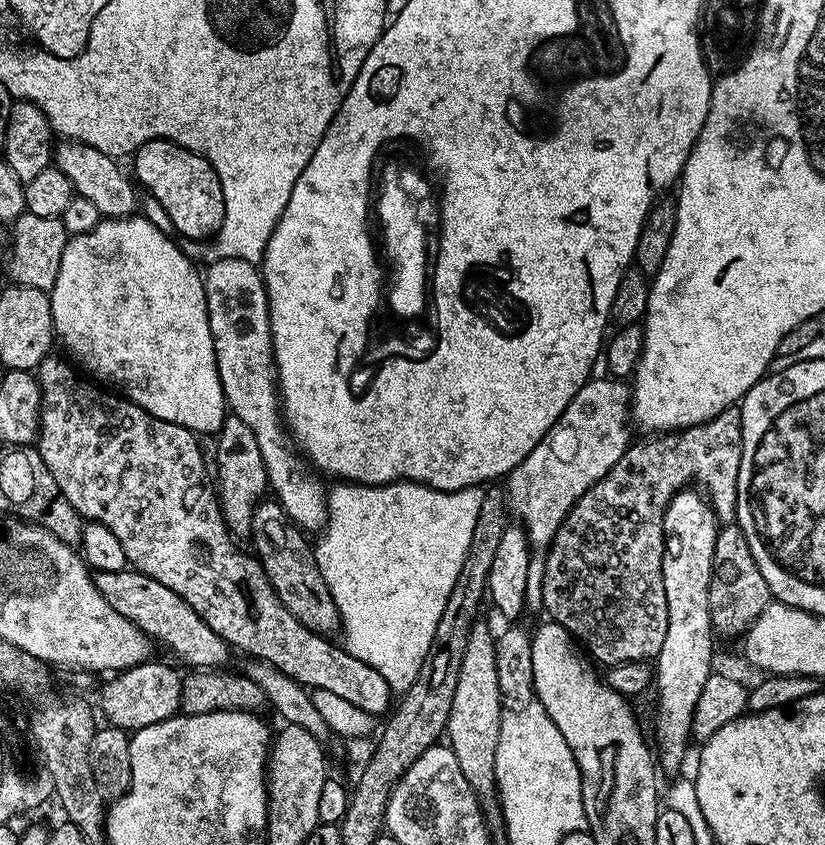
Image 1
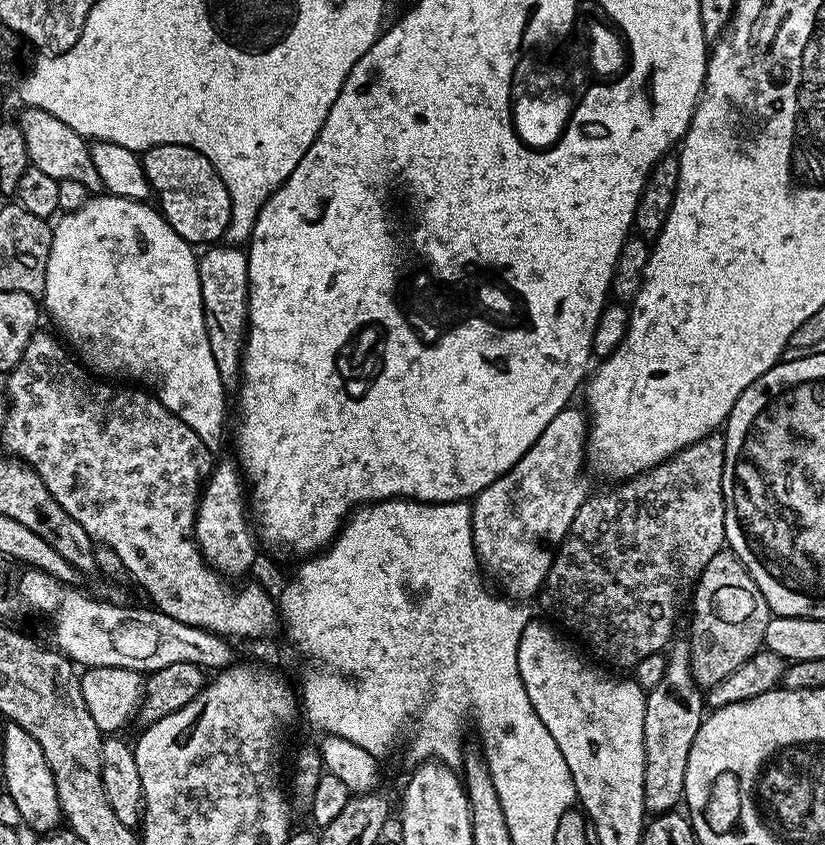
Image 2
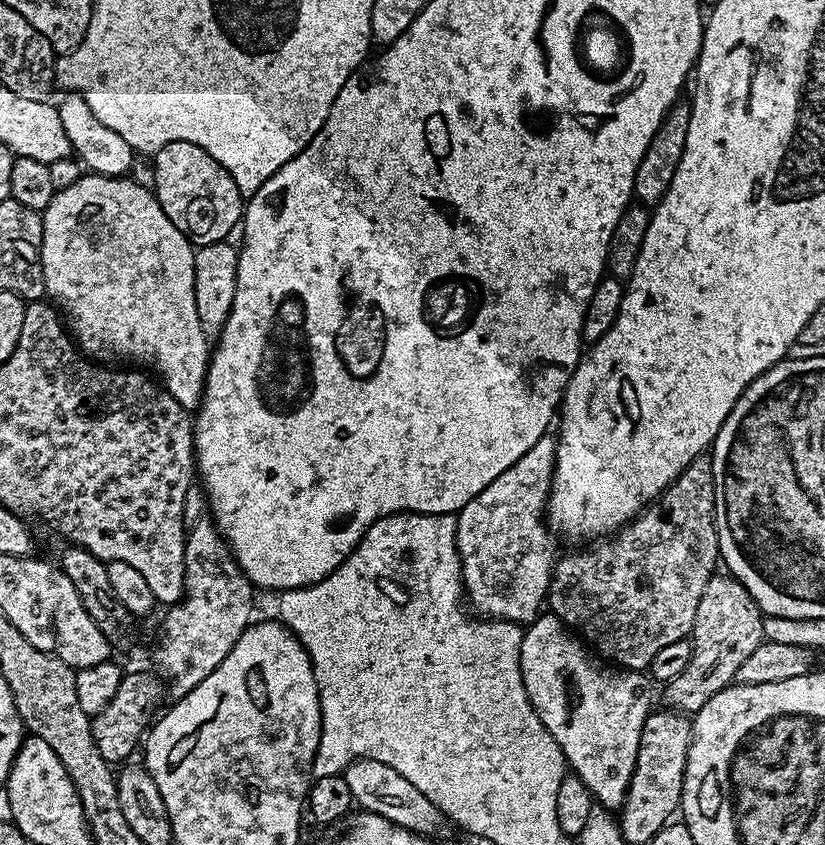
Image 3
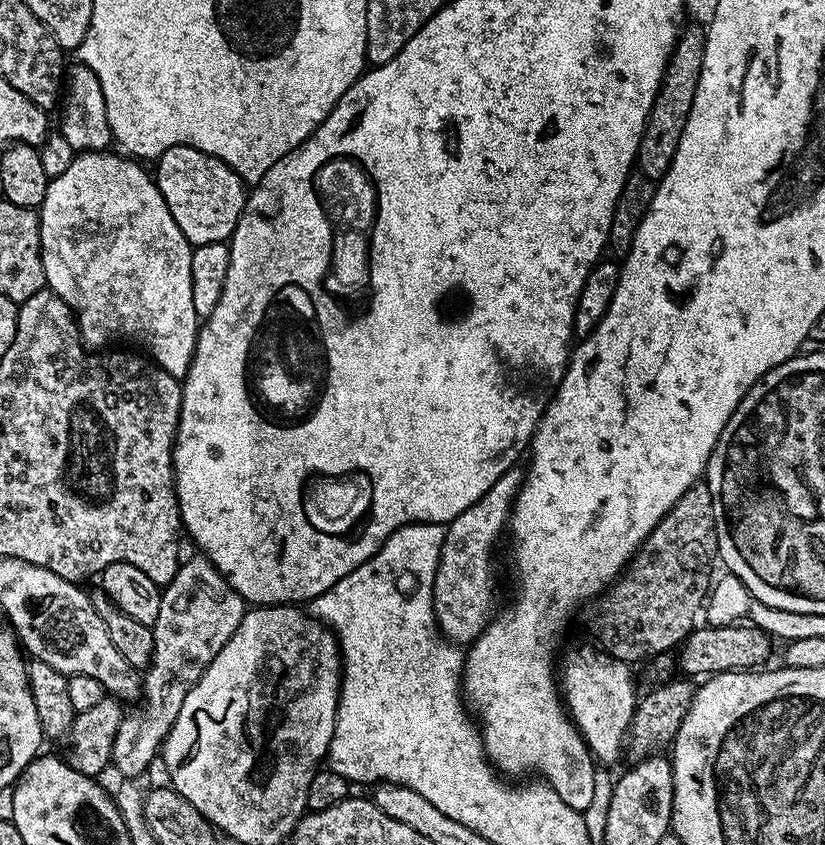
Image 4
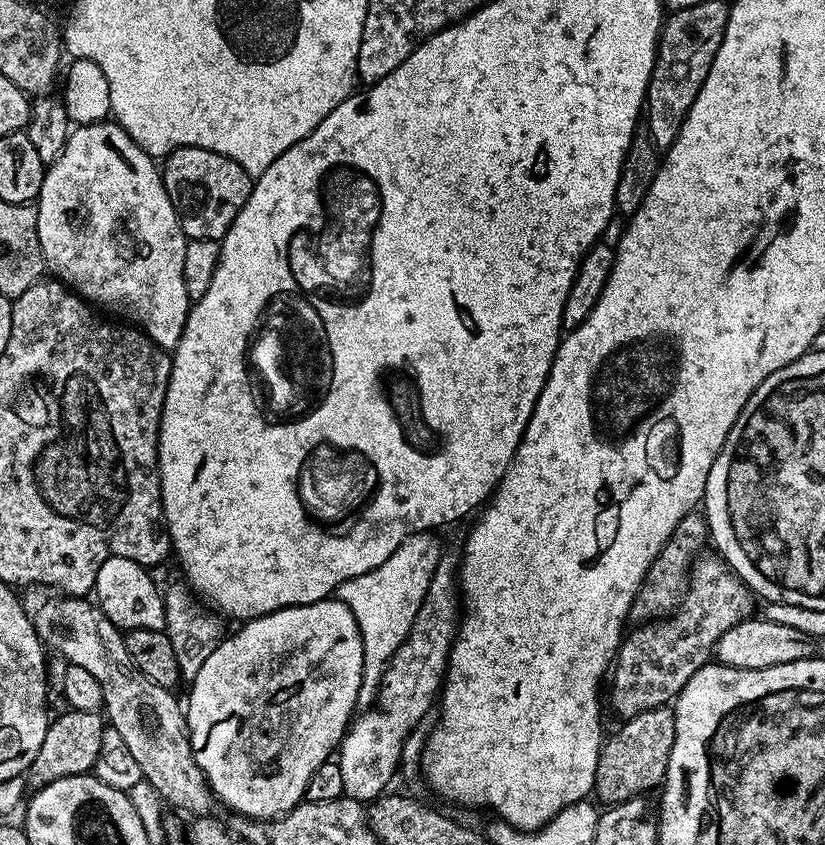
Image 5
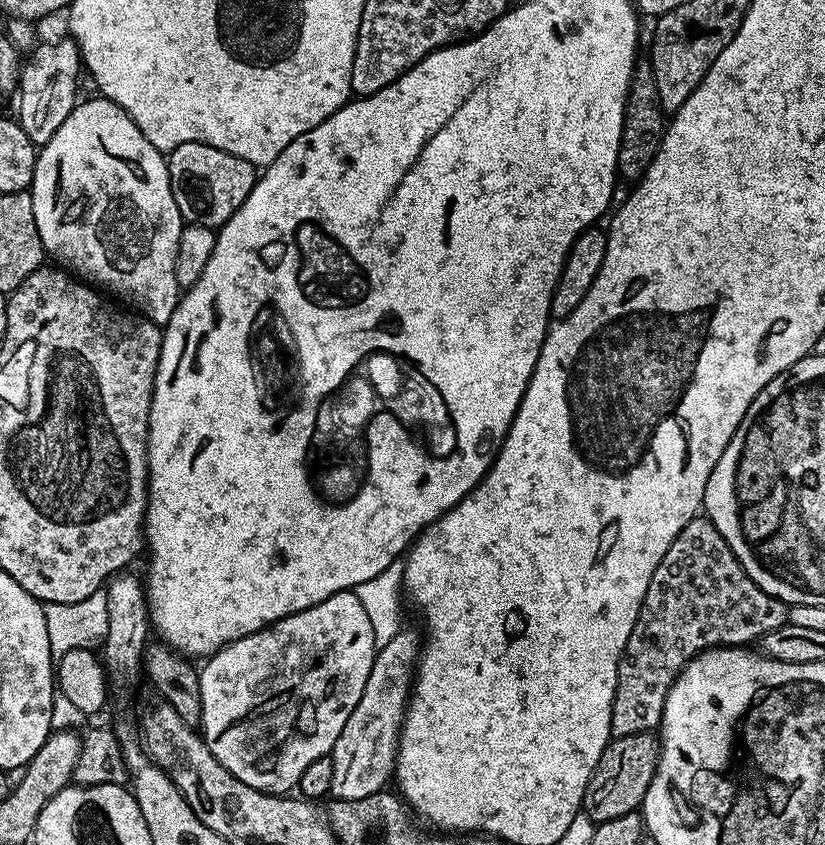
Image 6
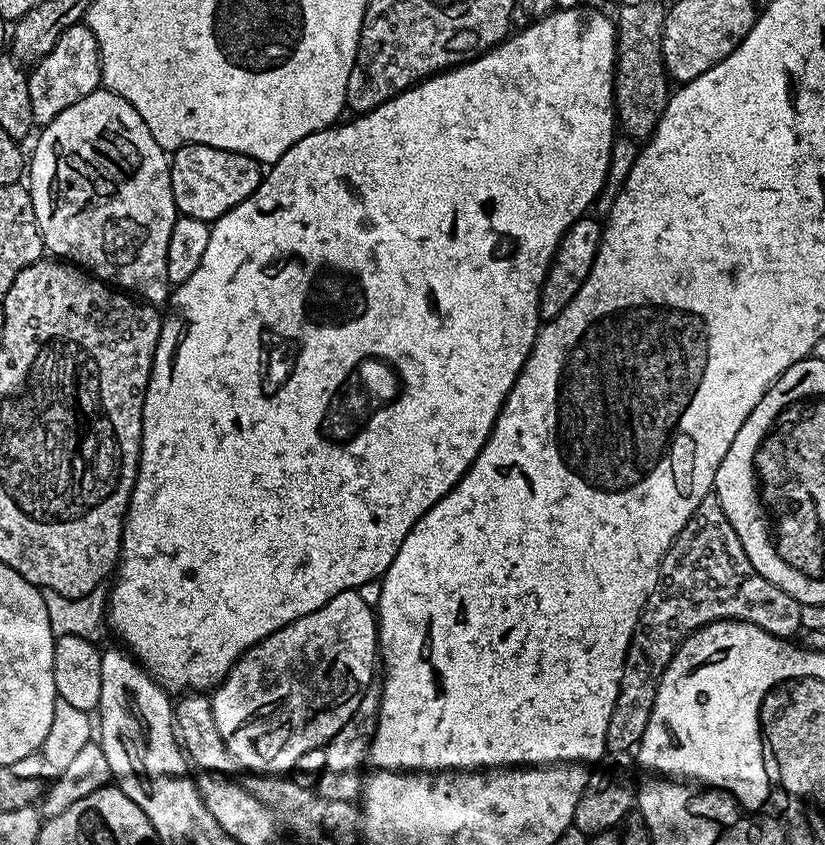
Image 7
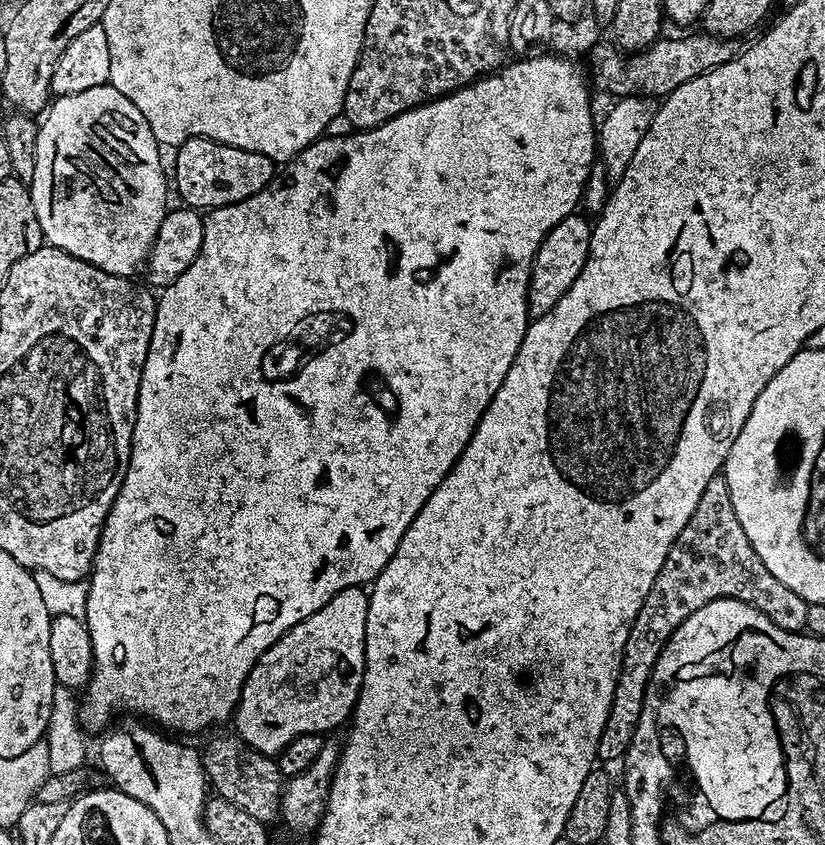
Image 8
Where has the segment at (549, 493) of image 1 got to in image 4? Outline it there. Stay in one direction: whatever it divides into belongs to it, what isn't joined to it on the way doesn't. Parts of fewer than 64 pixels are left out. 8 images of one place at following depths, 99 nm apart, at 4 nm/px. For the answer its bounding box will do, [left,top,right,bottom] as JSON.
[434,467,525,646]

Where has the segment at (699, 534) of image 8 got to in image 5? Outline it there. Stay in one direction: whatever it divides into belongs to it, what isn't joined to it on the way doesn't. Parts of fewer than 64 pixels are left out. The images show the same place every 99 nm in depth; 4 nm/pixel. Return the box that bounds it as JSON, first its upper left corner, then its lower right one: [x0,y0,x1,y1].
[610,554,753,721]

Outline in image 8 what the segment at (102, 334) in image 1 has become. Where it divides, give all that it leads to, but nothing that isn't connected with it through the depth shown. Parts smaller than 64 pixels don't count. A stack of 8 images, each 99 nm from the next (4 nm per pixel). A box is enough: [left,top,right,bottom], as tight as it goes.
[30,84,170,277]

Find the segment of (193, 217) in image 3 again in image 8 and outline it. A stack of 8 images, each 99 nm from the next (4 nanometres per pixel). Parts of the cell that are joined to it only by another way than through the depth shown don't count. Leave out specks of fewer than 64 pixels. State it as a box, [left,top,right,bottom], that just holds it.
[175,136,278,210]

